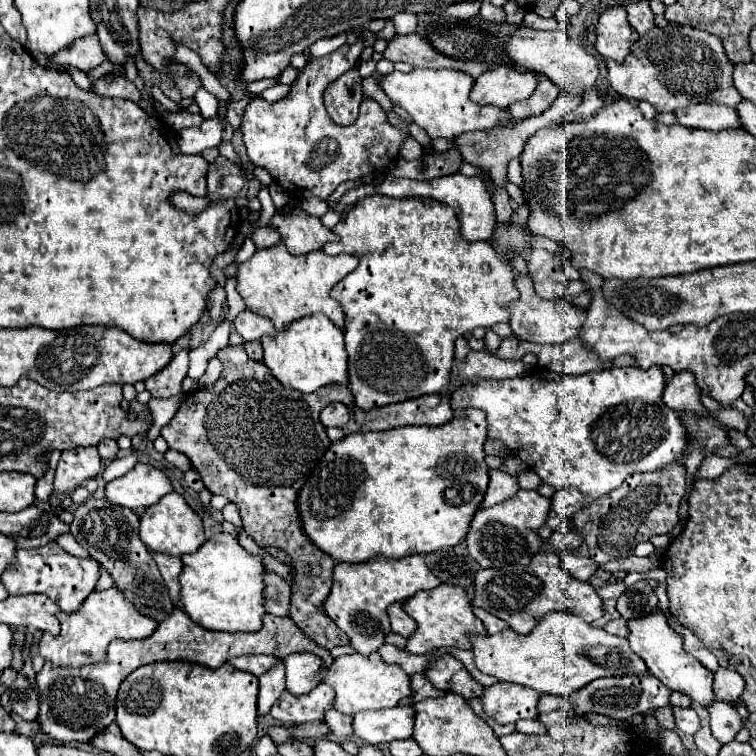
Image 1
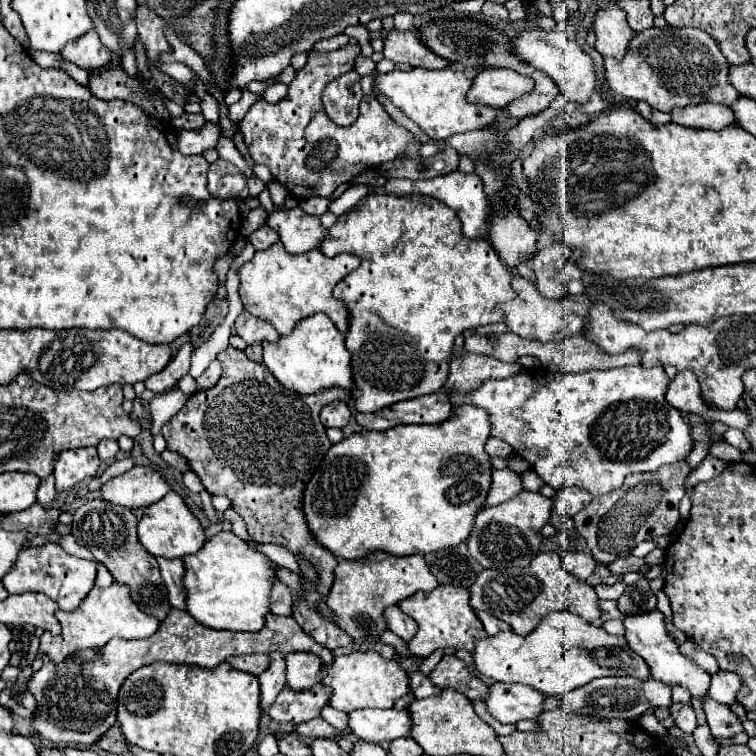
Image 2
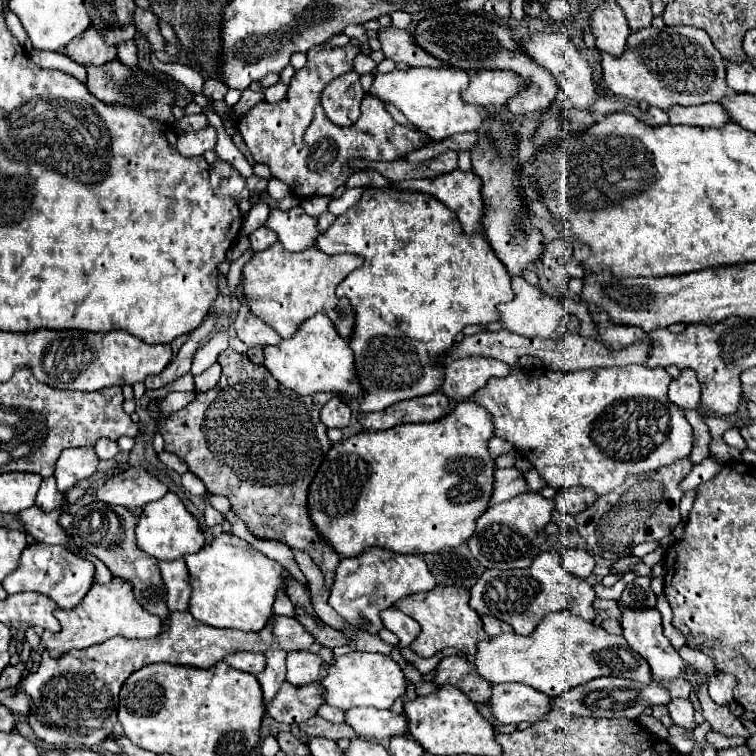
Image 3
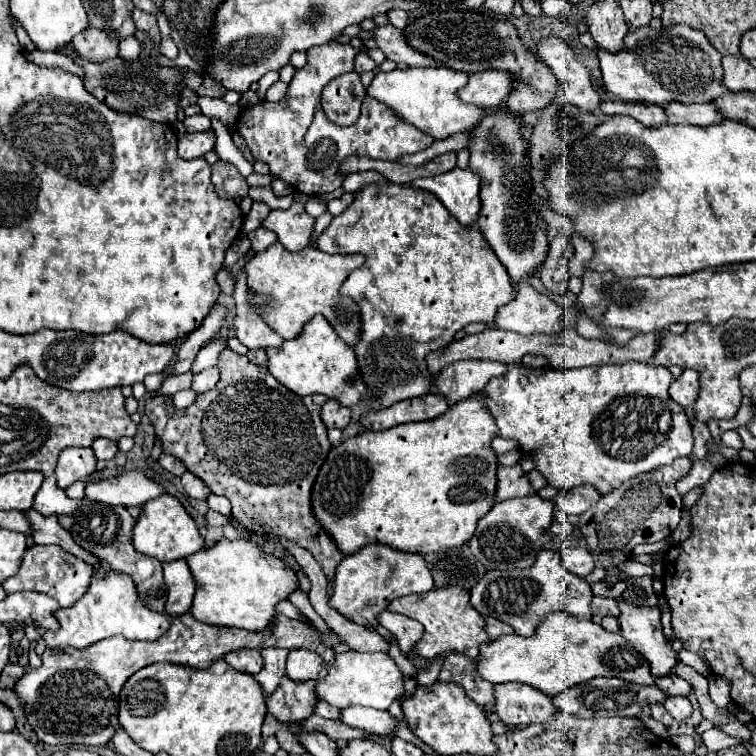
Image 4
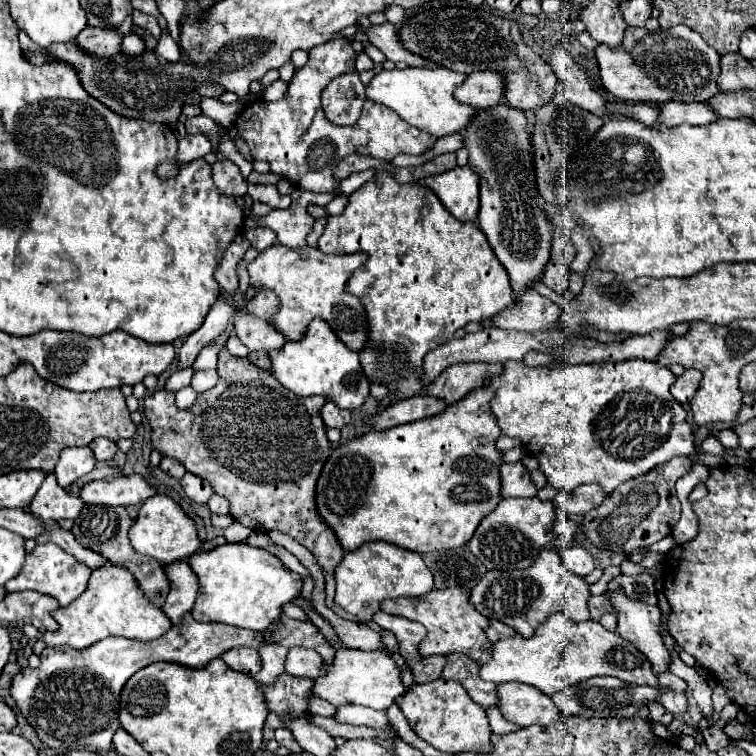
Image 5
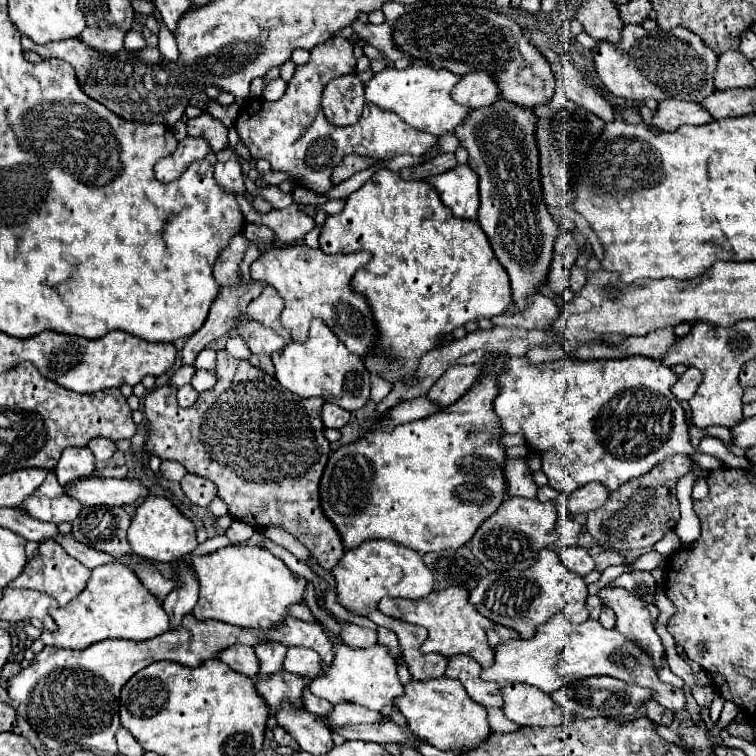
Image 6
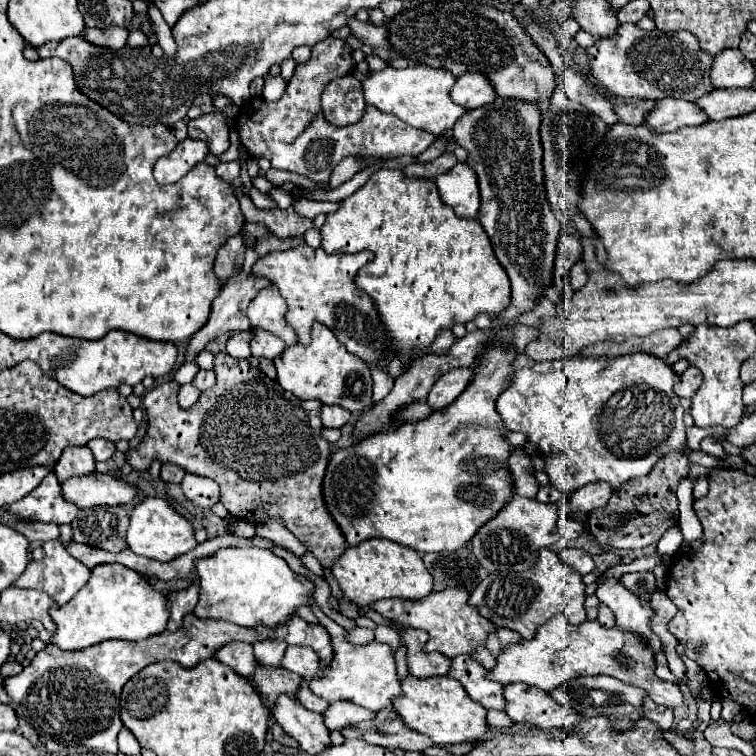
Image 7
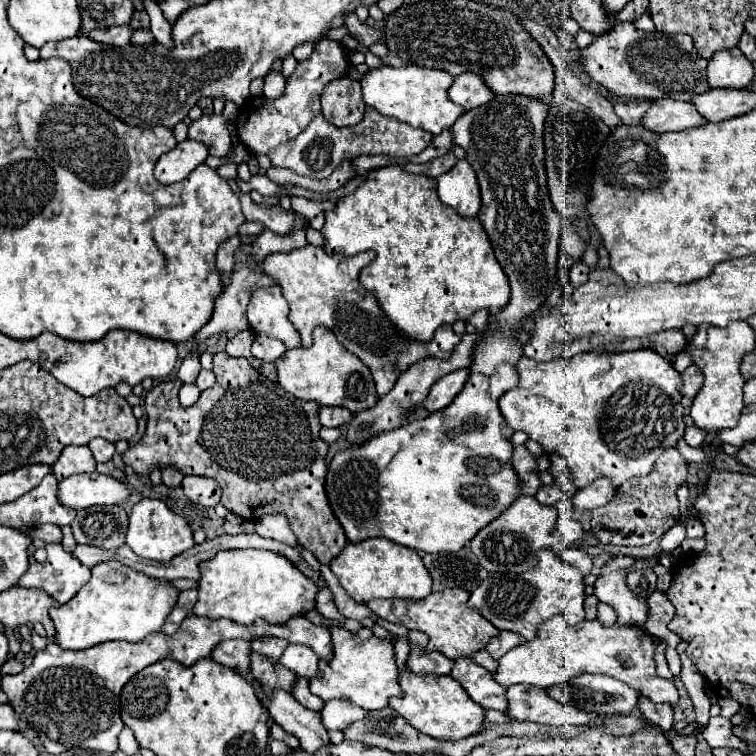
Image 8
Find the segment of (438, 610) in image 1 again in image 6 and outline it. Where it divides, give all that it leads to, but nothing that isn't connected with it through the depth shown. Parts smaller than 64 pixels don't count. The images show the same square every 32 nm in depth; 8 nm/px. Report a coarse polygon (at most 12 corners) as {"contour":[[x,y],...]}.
{"contour":[[460,586],[420,600],[384,598],[378,610],[424,626],[424,654],[492,664],[488,618]]}

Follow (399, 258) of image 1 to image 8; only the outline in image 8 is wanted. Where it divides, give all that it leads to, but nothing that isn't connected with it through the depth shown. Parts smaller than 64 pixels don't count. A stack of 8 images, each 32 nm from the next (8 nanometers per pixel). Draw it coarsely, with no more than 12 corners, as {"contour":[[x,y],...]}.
{"contour":[[402,166],[326,212],[324,250],[374,250],[360,284],[404,340],[510,282],[478,218]]}

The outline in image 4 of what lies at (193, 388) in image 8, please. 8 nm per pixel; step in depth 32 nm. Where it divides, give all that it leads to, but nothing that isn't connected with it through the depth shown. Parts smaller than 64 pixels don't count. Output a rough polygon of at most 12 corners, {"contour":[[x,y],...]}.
{"contour":[[182,390],[170,396],[172,406],[190,406],[194,390]]}

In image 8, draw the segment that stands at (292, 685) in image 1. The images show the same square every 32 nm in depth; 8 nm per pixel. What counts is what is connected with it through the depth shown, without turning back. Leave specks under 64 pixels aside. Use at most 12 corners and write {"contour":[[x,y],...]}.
{"contour":[[288,644],[280,664],[308,680],[318,656],[308,646]]}

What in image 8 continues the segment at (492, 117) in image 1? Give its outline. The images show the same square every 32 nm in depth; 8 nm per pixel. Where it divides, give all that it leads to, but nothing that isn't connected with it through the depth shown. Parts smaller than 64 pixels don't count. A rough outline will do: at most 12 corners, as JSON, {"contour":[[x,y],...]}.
{"contour":[[382,66],[360,80],[368,106],[440,134],[464,110],[454,76]]}

